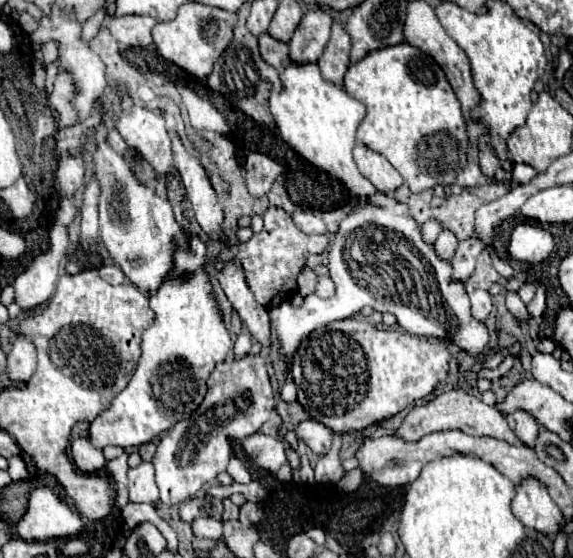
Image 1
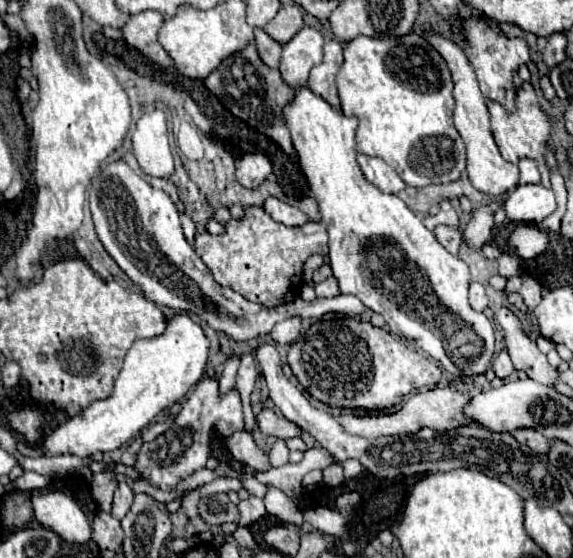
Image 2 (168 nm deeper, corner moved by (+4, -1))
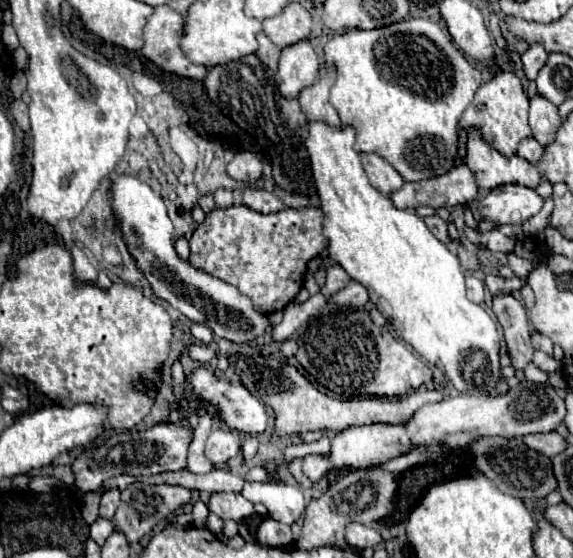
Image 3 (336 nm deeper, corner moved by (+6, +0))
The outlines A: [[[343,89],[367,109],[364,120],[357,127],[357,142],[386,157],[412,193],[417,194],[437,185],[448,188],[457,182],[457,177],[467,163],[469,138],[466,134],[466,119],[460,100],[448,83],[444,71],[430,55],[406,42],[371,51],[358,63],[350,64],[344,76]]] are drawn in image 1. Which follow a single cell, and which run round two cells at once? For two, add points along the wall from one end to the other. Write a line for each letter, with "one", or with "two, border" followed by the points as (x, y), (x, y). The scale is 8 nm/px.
A: one

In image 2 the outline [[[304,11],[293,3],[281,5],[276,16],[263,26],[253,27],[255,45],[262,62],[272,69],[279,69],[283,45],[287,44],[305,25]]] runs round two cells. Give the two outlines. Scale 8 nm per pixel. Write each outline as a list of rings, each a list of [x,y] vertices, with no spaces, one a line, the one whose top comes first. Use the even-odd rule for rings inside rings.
[[[296,3],[281,5],[276,16],[266,26],[263,26],[263,29],[278,44],[284,45],[290,42],[299,30],[304,28],[303,17],[304,11],[300,5]]]
[[[253,27],[253,30],[255,35],[254,43],[262,62],[272,69],[279,69],[283,45],[272,39],[263,28]]]

